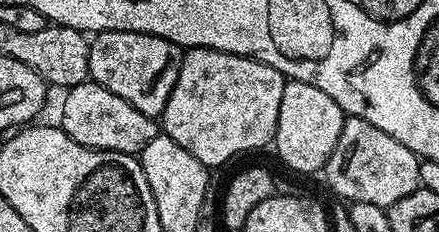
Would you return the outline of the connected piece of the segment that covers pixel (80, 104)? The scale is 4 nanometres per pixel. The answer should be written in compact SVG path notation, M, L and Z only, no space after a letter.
M91 79L83 81L80 85L71 86L65 93L68 94L64 97L64 110L60 113L59 124L70 135L70 139L74 139L86 147L139 155L146 147L146 143L150 143L150 139L158 136L158 125L153 118L142 115L142 111L138 111L138 107L126 103L126 99L118 99L118 95L114 95L114 91L106 91L106 87L96 84Z

